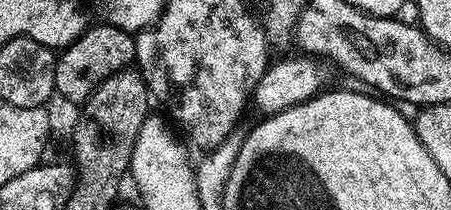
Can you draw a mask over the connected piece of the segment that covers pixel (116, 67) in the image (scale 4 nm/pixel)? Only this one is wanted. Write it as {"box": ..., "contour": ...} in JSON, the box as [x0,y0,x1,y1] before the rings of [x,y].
{"box":[55,21,136,105],"contour":[[[98,21],[95,24],[95,27],[94,24],[87,26],[79,39],[61,48],[56,59],[55,92],[75,105],[85,103],[100,84],[112,77],[112,73],[127,70],[136,59],[135,36],[131,32],[111,23]]]}

